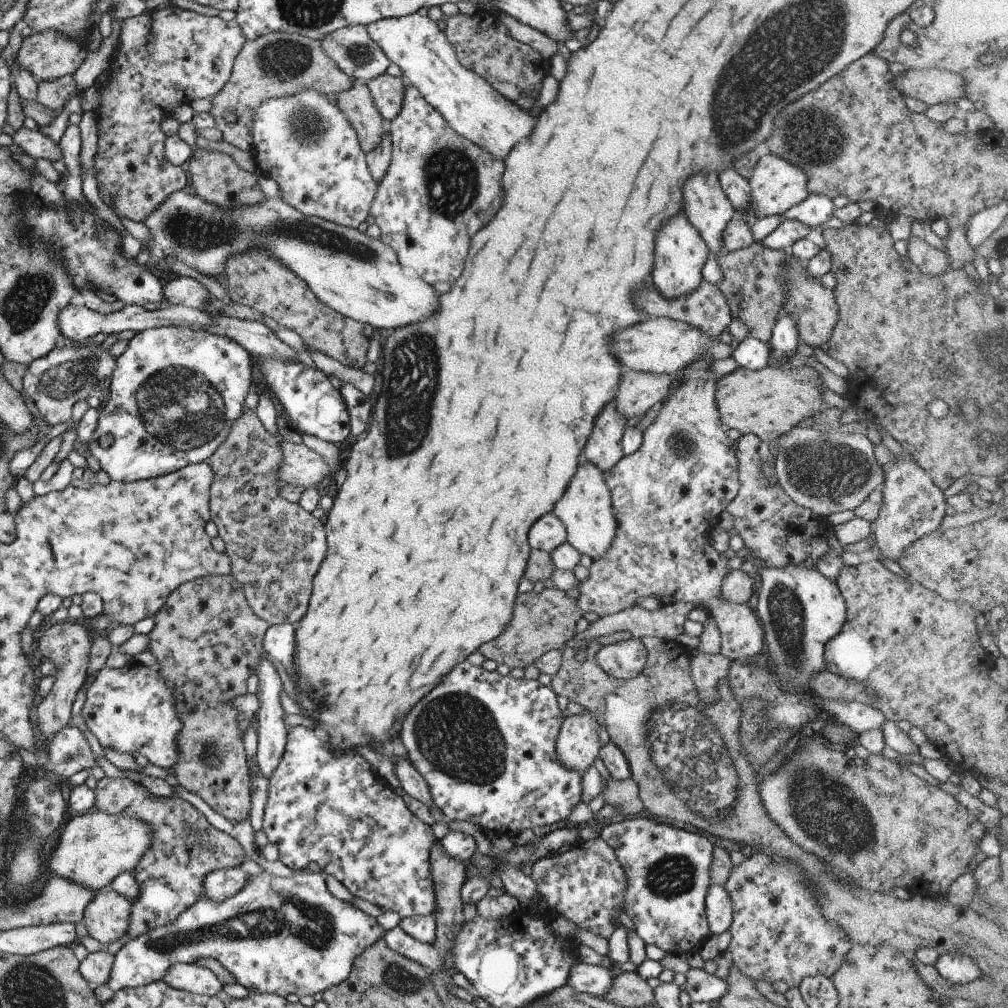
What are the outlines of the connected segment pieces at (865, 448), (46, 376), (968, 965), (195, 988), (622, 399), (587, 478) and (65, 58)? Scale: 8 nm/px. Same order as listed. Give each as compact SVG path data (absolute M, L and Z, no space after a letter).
M798 426L778 439L772 463L777 484L797 506L825 518L833 512L853 510L867 495L881 487L883 473L873 455L873 445L861 433L839 432L823 428L813 434Z
M86 341L77 344L77 348L56 345L45 356L36 358L27 365L22 377L23 394L33 401L37 412L49 427L69 422L71 406L78 400L87 399L96 392L98 382L111 376L116 358L110 355L107 348L101 349L100 346L101 344Z
M962 953L940 954L933 967L941 978L951 984L967 984L982 976L979 968L973 964L973 960Z
M195 963L171 964L161 980L171 988L205 996L217 994L222 987L213 972Z
M623 370L614 397L617 414L625 416L627 420L645 414L667 396L672 379L665 373Z
M579 462L575 468L575 474L571 476L570 484L567 484L561 498L553 504L551 513L563 524L566 532L566 541L577 550L579 554L589 556L591 560L599 560L605 556L605 552L613 540L617 528L617 522L613 518L610 507L610 494L602 472L593 464Z
M45 30L45 32L37 32L23 38L15 58L17 58L17 64L29 72L37 83L72 75L85 59L87 51L87 46L81 39L71 40L55 30Z

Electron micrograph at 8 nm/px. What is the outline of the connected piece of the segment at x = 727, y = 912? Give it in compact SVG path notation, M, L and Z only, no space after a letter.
M710 883L704 898L704 913L709 935L725 932L731 924L731 899L722 886Z

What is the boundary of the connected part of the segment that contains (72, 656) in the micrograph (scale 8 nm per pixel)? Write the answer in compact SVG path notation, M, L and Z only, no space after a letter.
M63 620L54 622L47 627L37 640L36 650L44 662L51 663L55 667L54 683L45 698L35 701L34 726L39 730L43 738L49 739L57 730L61 730L70 718L70 708L73 704L77 690L82 686L86 678L87 666L89 666L89 649L93 636L82 620Z

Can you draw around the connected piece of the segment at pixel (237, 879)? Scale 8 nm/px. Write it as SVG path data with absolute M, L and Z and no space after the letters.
M239 867L219 868L205 876L203 880L203 895L213 902L221 902L233 894L237 894L249 875Z

